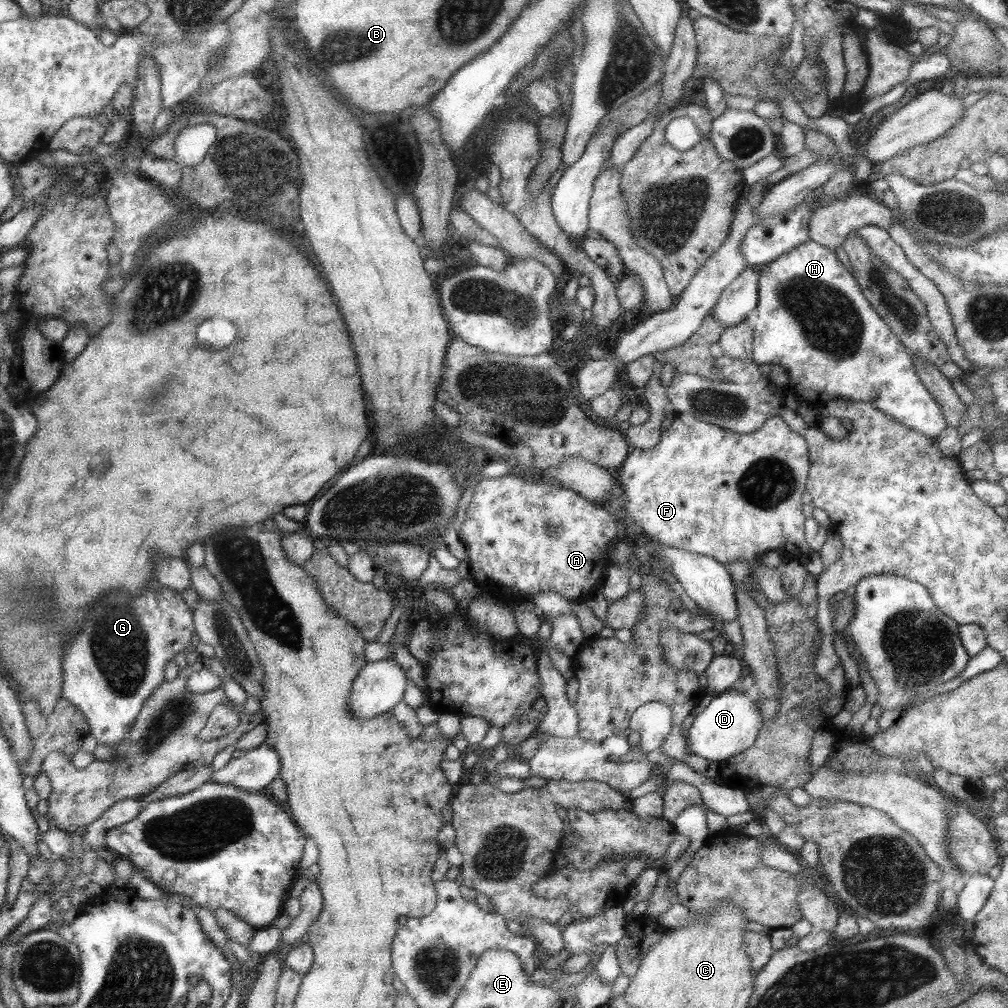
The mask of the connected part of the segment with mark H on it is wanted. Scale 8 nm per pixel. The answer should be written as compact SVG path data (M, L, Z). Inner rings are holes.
M811 240L792 248L789 252L773 260L773 262L767 263L767 266L758 273L757 296L756 307L750 320L752 327L751 361L757 366L768 364L783 367L788 374L791 391L800 401L805 401L809 406L813 407L822 407L829 401L834 401L835 399L845 399L851 402L869 402L885 416L892 418L905 428L914 430L917 434L922 434L929 438L936 437L941 430L947 426L938 402L927 392L925 385L921 384L916 370L913 368L913 364L911 364L908 350L904 346L901 346L898 338L889 330L887 324L883 322L883 319L872 309L872 306L867 300L865 300L857 281L851 276L849 268L838 253L831 252L828 248Z

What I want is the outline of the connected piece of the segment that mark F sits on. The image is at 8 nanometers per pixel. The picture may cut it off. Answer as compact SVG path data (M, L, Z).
M678 413L673 417L672 424L662 429L661 436L653 448L649 450L631 448L631 450L628 451L624 464L617 470L619 474L619 484L617 487L625 502L620 513L625 514L625 520L627 520L627 522L633 522L635 526L639 526L639 528L641 528L641 535L653 541L653 543L663 547L673 547L685 552L712 557L713 560L723 566L729 564L729 562L735 562L735 560L738 559L751 562L753 559L759 559L759 557L771 551L778 552L782 560L797 561L804 566L811 555L814 554L813 551L809 550L807 544L805 544L805 540L803 540L805 517L801 513L802 503L800 501L801 494L806 492L805 481L808 477L807 473L809 468L807 451L805 439L801 435L793 433L779 415L769 417L753 432L734 433L725 430L723 427L719 428L714 424L701 422L693 418L690 414Z

